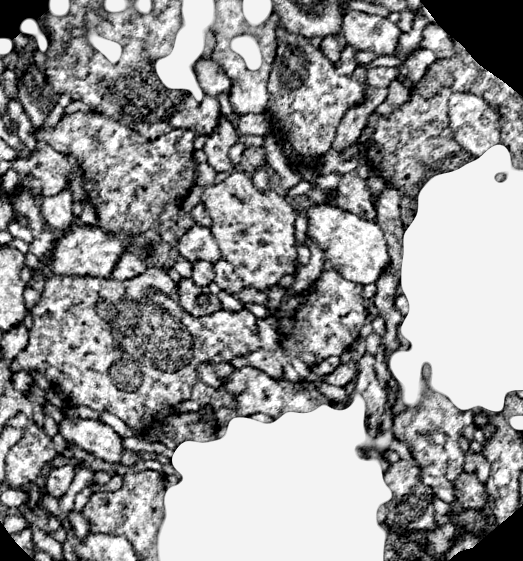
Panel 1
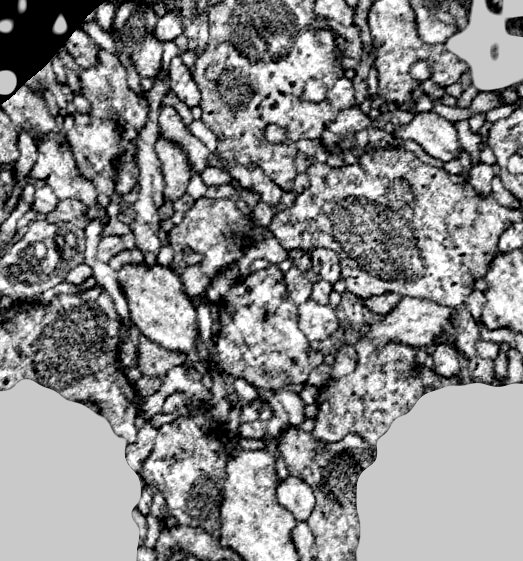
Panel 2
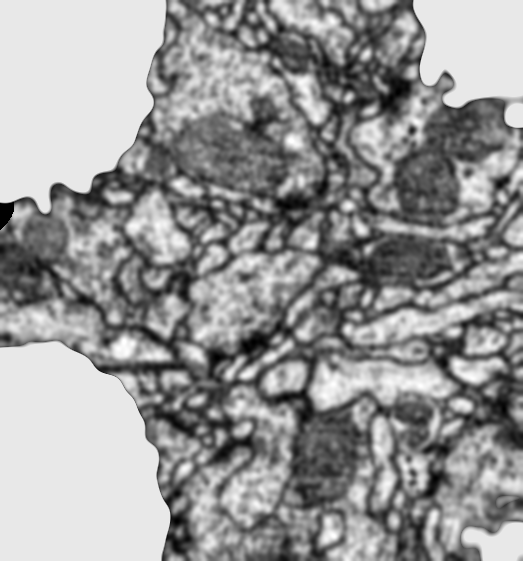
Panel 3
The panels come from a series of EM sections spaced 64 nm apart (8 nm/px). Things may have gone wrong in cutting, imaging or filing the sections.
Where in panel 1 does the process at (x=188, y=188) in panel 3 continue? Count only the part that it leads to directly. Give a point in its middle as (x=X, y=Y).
(x=130, y=266)

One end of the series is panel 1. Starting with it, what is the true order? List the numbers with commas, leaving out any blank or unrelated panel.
1, 2, 3

